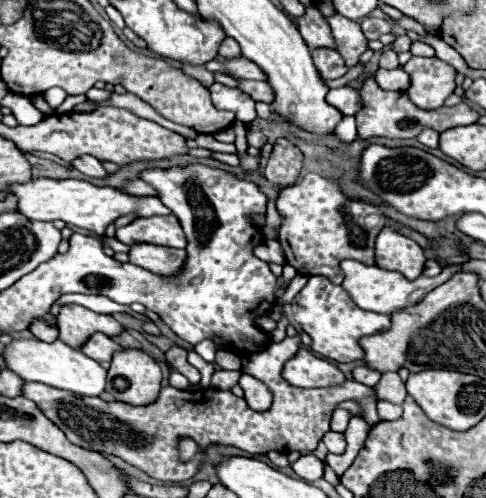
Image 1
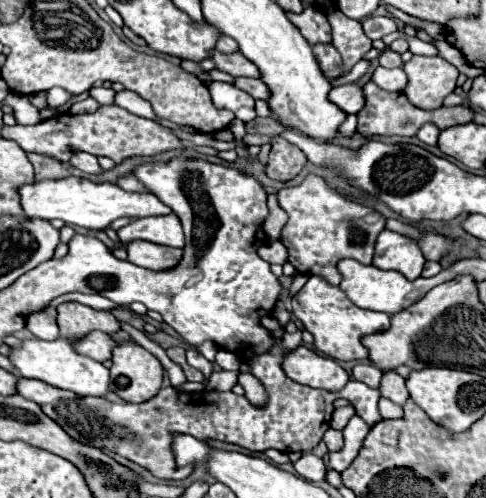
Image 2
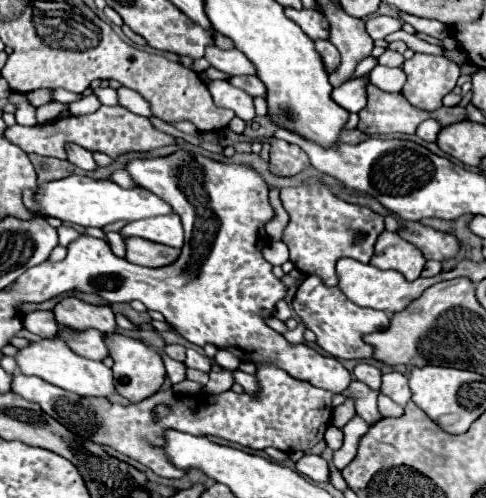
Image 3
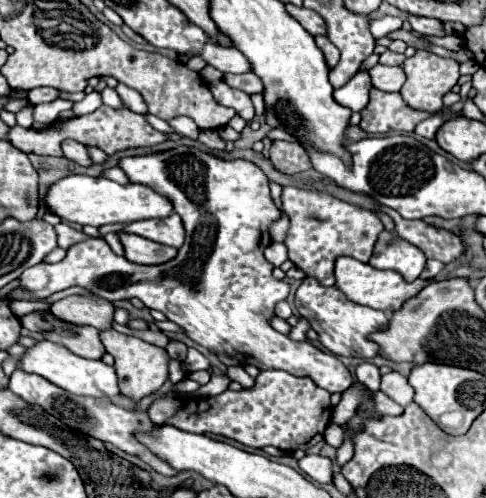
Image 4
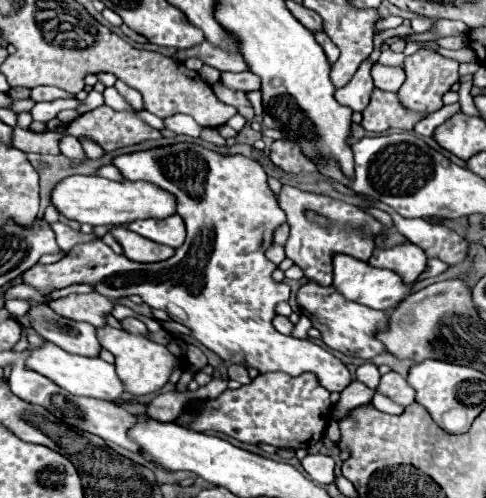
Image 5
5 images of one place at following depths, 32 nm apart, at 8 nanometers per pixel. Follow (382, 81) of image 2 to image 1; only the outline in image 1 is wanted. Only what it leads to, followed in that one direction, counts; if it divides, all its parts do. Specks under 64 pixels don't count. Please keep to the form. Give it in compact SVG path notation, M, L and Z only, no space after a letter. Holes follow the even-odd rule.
M378 68L374 74L374 80L382 90L396 90L396 92L404 92L410 84L410 78L402 68L396 68L396 70Z

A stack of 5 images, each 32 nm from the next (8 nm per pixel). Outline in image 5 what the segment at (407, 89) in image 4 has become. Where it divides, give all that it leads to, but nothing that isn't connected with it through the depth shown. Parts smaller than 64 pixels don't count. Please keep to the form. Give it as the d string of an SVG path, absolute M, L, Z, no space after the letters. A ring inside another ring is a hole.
M418 50L416 54L406 56L404 70L406 70L406 82L398 90L398 96L400 96L400 104L404 104L404 108L412 112L428 114L428 112L440 110L444 106L442 104L444 92L448 92L450 86L458 80L458 62L434 50Z

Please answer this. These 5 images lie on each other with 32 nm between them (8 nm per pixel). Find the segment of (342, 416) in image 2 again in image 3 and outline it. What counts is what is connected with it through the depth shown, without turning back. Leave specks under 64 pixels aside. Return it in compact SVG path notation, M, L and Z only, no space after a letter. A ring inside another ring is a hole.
M348 398L344 400L344 404L336 406L334 412L332 412L332 424L338 426L338 428L344 428L346 422L356 414L356 404L354 404L354 398Z

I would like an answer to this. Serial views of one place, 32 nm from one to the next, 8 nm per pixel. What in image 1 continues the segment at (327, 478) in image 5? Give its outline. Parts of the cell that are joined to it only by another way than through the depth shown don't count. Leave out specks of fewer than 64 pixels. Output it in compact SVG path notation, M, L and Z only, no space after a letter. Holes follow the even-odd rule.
M304 454L300 456L294 464L292 464L294 472L306 480L306 482L314 482L314 480L320 480L324 476L324 462L318 460L314 454Z

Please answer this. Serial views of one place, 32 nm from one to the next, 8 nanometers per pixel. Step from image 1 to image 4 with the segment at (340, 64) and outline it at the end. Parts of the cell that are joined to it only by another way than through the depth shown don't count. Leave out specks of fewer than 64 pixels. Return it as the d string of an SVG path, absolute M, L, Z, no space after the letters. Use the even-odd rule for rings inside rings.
M316 36L316 44L318 44L320 50L324 52L324 56L326 56L326 60L328 60L328 66L332 68L332 66L338 62L338 58L340 58L338 48L328 40L328 36Z

